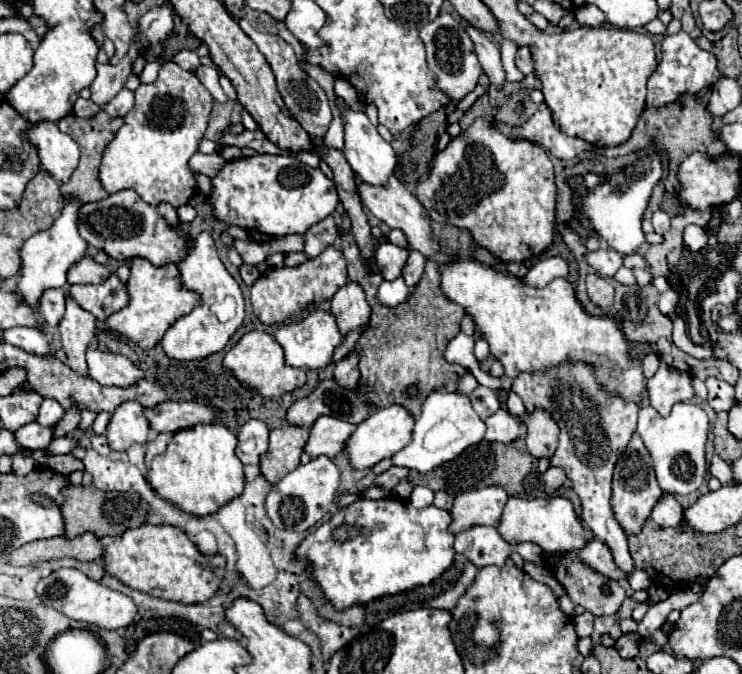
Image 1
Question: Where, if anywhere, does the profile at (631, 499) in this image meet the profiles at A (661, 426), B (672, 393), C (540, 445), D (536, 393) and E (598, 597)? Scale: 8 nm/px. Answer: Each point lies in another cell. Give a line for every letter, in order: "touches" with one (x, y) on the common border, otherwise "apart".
A: touches (651, 459)
B: apart
C: apart
D: touches (612, 489)
E: apart

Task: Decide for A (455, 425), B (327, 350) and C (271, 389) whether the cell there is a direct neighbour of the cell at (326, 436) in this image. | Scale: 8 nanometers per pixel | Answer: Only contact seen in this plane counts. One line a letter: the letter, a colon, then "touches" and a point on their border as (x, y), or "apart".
A: apart
B: apart
C: apart

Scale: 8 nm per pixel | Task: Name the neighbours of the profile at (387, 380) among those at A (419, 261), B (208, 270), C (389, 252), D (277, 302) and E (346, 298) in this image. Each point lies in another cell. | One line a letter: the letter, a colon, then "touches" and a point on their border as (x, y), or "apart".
A: touches (421, 276)
B: apart
C: touches (378, 269)
D: touches (345, 263)
E: touches (365, 297)

